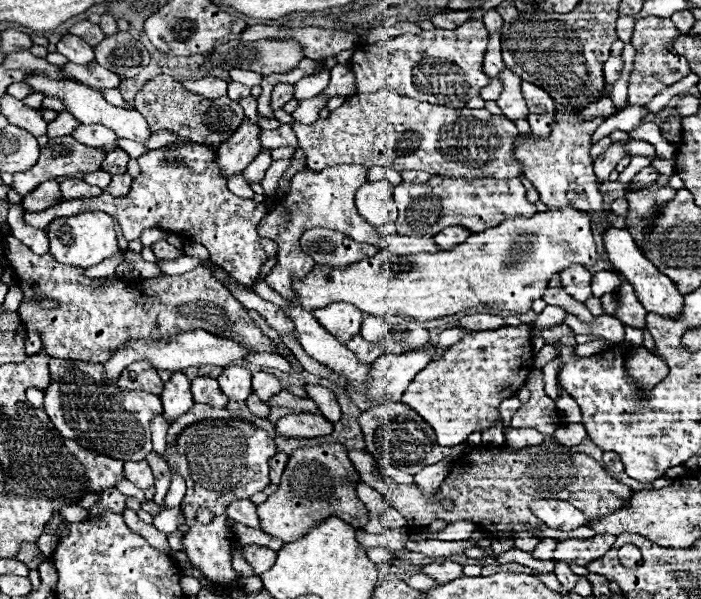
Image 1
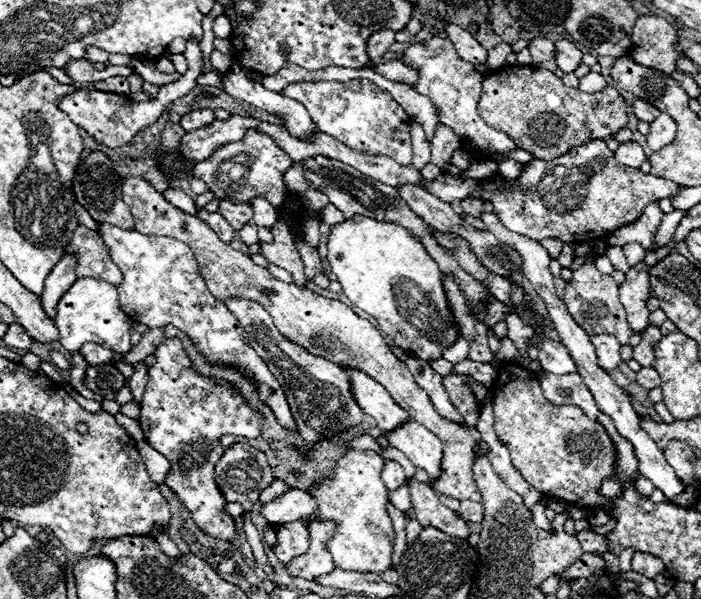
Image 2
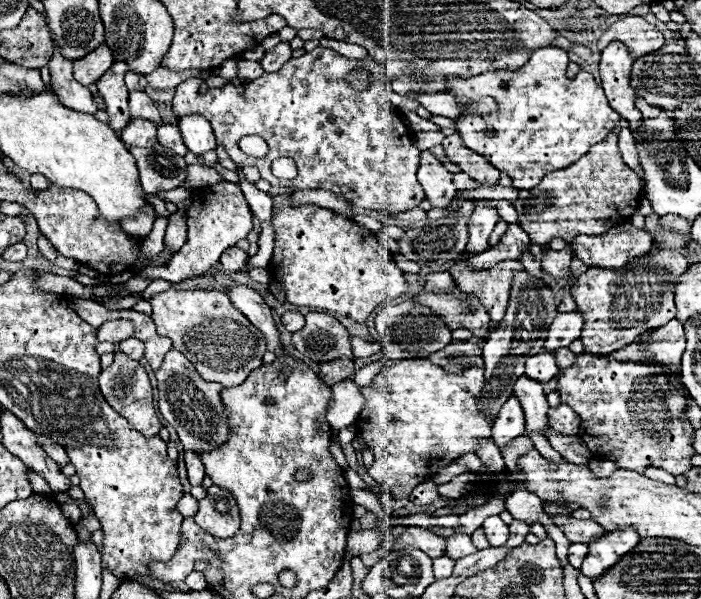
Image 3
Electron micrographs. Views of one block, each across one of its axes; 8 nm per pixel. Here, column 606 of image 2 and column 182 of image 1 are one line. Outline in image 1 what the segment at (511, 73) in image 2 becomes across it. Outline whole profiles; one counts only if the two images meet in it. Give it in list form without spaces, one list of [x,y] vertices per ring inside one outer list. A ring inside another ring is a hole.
[[[158,74],[154,80],[150,80],[134,100],[136,110],[146,118],[152,132],[170,130],[178,134],[180,138],[188,138],[190,142],[204,144],[210,148],[218,148],[224,140],[228,140],[238,126],[244,122],[244,110],[238,102],[222,96],[218,100],[202,98],[190,90],[186,90],[180,82],[176,82],[172,76]]]

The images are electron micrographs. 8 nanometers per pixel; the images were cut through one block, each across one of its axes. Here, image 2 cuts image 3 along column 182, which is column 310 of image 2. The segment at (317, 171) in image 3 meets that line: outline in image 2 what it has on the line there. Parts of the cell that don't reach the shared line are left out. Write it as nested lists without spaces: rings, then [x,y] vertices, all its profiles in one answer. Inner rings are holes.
[[[370,80],[350,82],[302,82],[300,102],[320,128],[352,150],[370,156],[388,156],[402,166],[412,164],[412,146],[408,132],[408,114],[394,98]]]

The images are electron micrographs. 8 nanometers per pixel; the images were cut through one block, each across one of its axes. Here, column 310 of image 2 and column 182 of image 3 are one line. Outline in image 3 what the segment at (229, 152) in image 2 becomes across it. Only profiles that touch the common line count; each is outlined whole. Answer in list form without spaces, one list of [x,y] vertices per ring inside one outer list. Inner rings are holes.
[[[220,182],[208,188],[194,190],[192,206],[188,208],[188,240],[180,248],[178,254],[170,258],[168,264],[150,266],[136,276],[150,276],[154,280],[162,278],[168,282],[182,282],[188,276],[200,276],[208,272],[218,260],[224,250],[234,246],[238,240],[244,240],[252,230],[252,212],[244,200],[240,186],[232,182]]]

